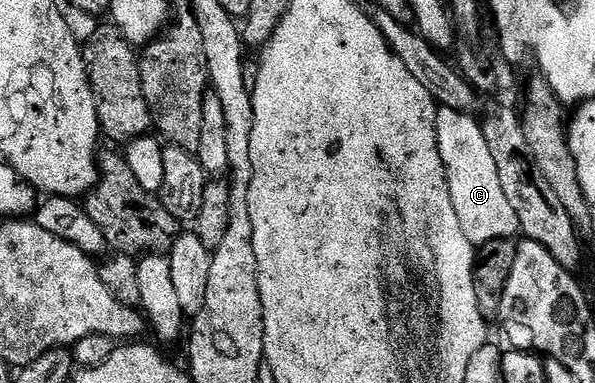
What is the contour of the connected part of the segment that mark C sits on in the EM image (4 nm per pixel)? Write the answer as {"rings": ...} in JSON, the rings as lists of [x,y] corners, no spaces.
{"rings":[[[438,109],[437,143],[447,172],[451,204],[455,204],[455,216],[459,216],[459,228],[474,247],[479,247],[491,240],[513,238],[521,225],[519,216],[515,216],[515,208],[511,208],[507,195],[503,193],[499,172],[491,157],[491,148],[487,148],[480,121],[471,117],[463,110]]]}

